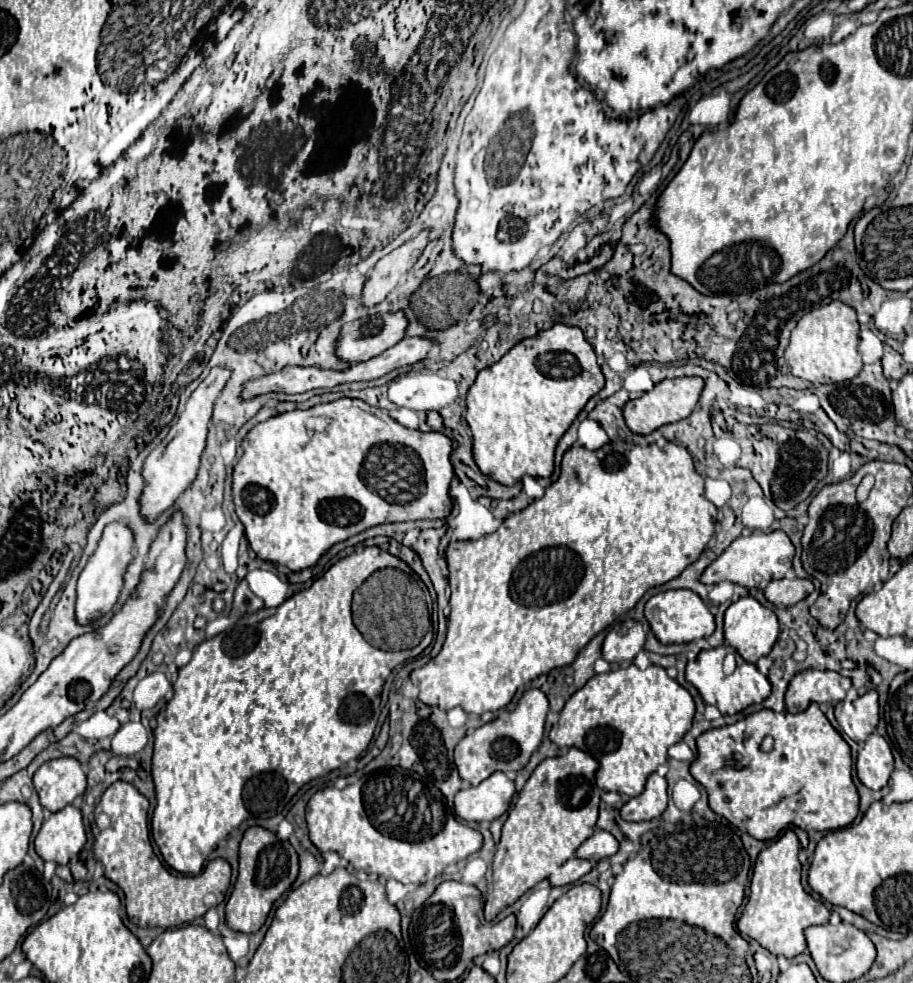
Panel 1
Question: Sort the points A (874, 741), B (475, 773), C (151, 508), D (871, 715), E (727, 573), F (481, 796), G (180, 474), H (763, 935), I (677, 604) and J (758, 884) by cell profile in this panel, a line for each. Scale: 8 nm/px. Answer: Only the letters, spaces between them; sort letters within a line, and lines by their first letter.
A
B
C G
D
E
F
H J
I

